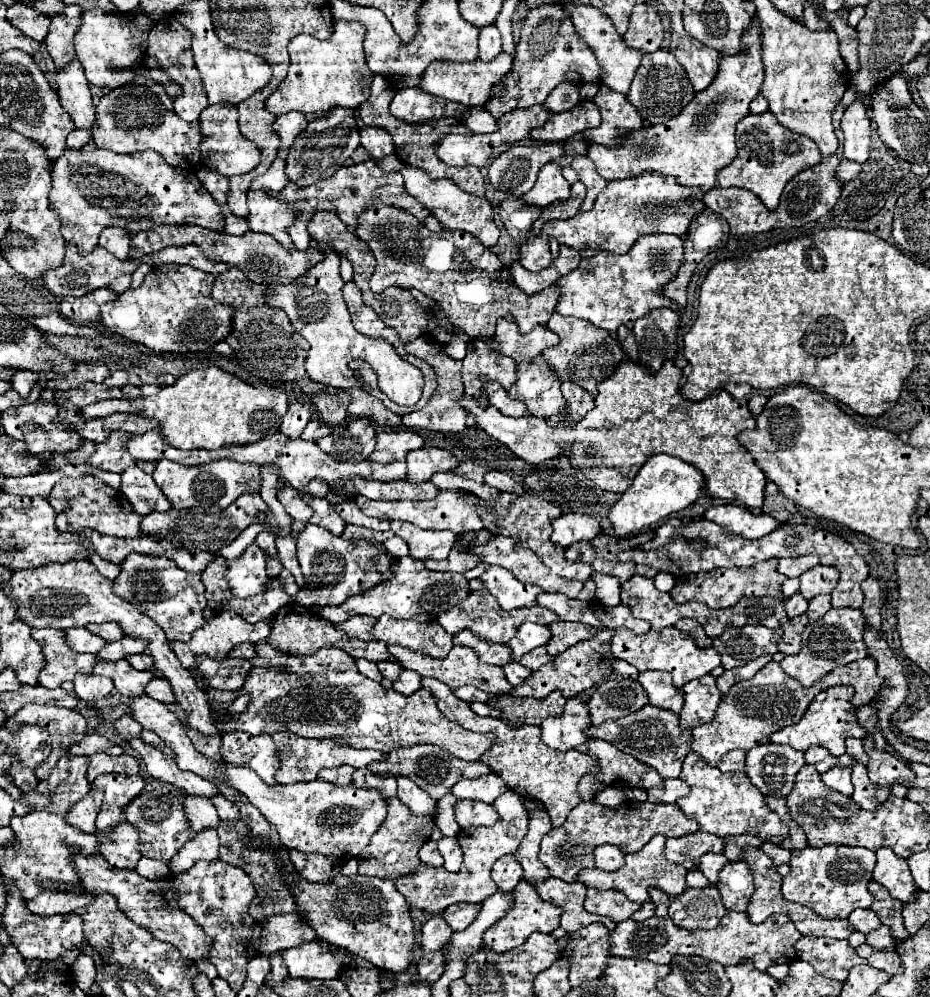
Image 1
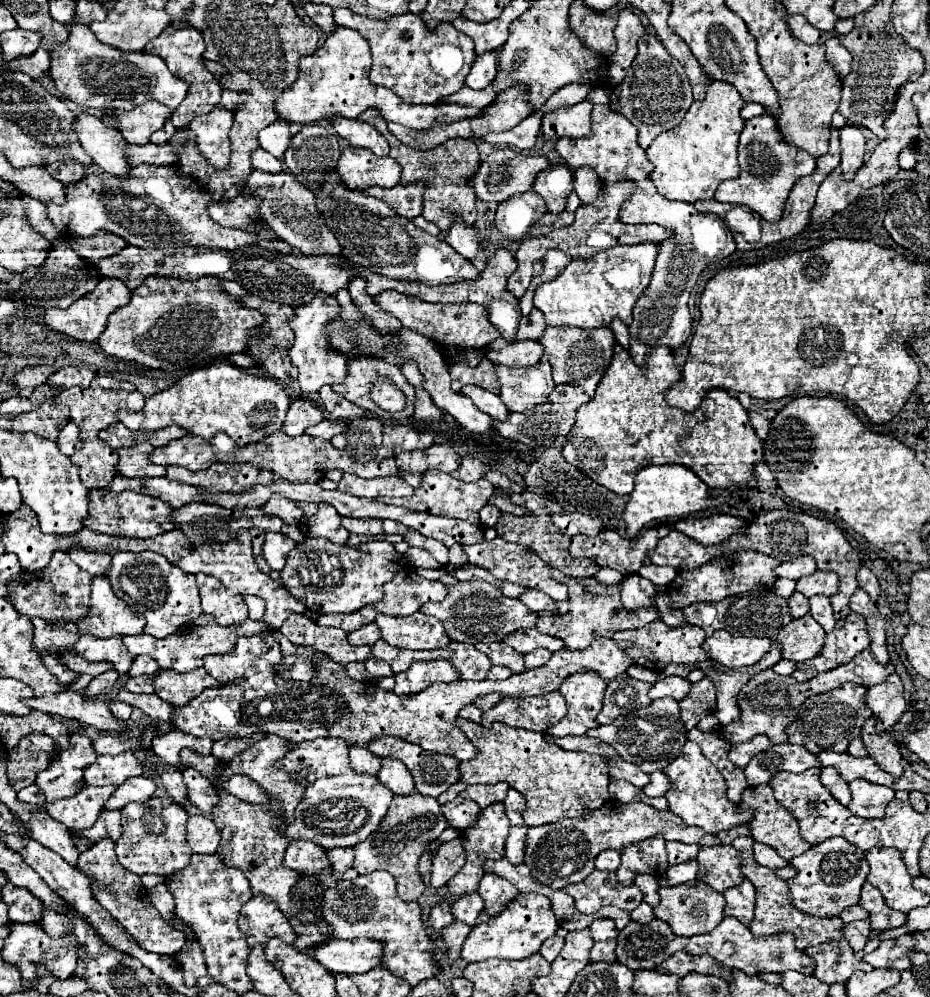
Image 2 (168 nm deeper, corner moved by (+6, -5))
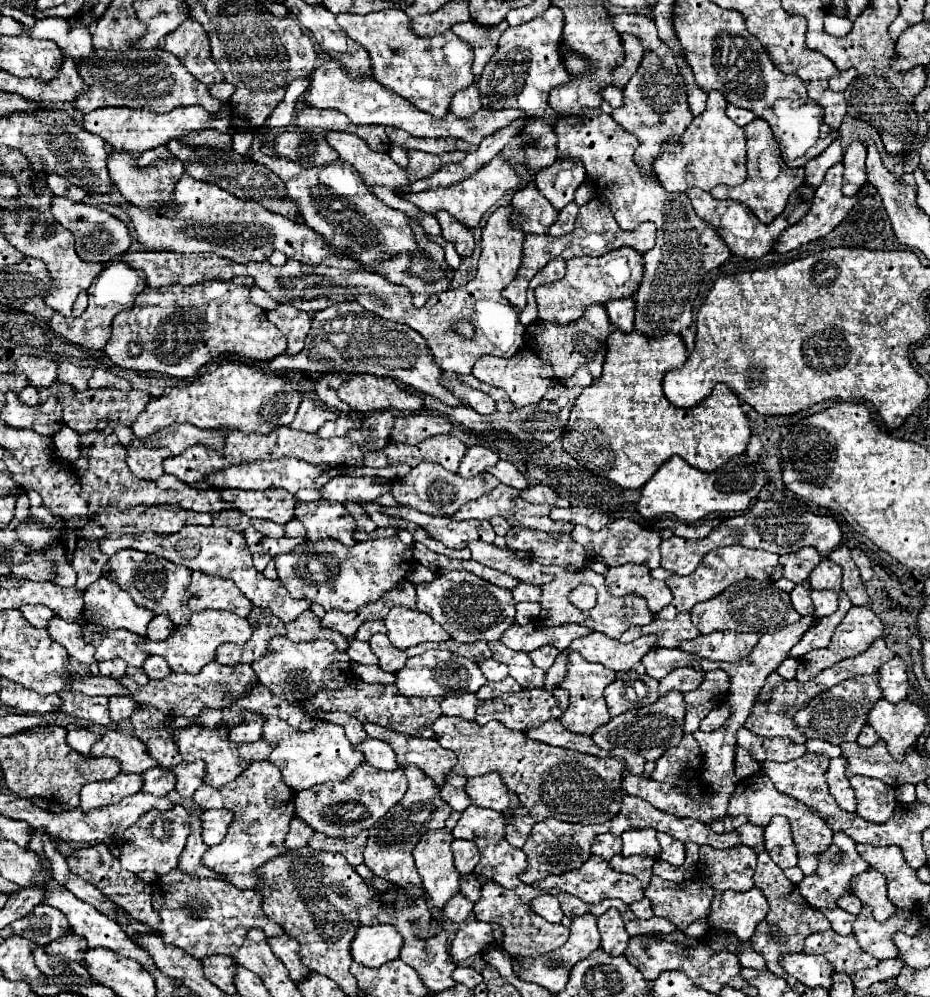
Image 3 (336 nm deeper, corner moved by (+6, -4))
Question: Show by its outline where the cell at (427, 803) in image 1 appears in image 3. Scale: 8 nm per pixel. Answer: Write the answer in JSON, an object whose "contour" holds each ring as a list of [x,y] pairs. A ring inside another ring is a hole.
{"contour":[[[365,737],[355,749],[365,755],[365,763],[369,763],[371,767],[379,767],[383,771],[393,771],[399,767],[399,763],[395,761],[393,749],[385,741]]]}

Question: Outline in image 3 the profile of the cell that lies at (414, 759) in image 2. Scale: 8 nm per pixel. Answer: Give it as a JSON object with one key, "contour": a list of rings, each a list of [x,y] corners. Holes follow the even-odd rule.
{"contour":[[[363,723],[363,729],[367,731],[369,737],[389,743],[391,749],[395,751],[397,763],[401,767],[417,765],[437,785],[443,783],[445,775],[457,763],[457,755],[453,751],[443,749],[437,739],[421,739],[421,737],[403,735],[403,733],[387,729],[387,727],[381,727],[377,723]]]}

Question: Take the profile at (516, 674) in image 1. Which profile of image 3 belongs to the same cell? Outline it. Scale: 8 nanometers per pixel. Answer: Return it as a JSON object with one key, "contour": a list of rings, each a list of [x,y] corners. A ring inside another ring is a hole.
{"contour":[[[481,659],[479,663],[479,669],[483,671],[483,675],[489,679],[489,681],[501,681],[505,679],[509,673],[507,673],[507,667],[495,659]]]}

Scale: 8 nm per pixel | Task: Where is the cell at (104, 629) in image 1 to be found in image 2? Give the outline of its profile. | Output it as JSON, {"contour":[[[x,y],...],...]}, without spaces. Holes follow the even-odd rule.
{"contour":[[[94,576],[91,584],[91,612],[77,624],[79,632],[93,634],[97,638],[141,634],[145,620],[131,608],[125,608],[113,594],[105,576]]]}

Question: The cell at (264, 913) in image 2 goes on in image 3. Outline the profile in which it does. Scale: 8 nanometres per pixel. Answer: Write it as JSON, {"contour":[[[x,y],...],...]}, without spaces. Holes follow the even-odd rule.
{"contour":[[[169,871],[159,875],[153,883],[153,909],[161,919],[161,937],[167,945],[185,949],[195,959],[203,959],[211,953],[233,955],[245,939],[249,929],[261,929],[267,937],[283,935],[283,927],[277,925],[261,911],[261,895],[253,889],[237,889],[223,879],[195,879],[185,871]]]}

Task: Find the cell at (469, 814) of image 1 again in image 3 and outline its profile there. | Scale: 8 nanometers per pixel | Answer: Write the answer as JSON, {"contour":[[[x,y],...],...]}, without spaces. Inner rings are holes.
{"contour":[[[447,773],[445,783],[441,785],[441,799],[447,801],[455,811],[465,811],[471,805],[469,797],[465,795],[465,789],[463,789],[465,783],[467,783],[467,777]]]}

